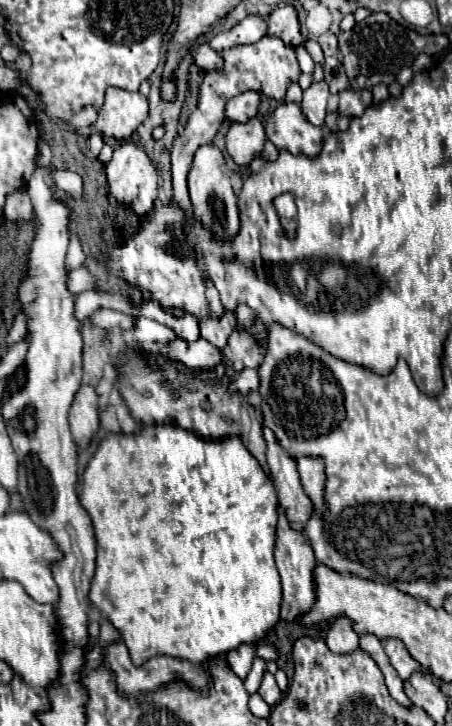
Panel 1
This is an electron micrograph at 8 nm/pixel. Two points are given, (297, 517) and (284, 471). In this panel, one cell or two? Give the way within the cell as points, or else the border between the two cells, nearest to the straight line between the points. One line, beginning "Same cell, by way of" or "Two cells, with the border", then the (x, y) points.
Same cell, by way of (300, 499)

